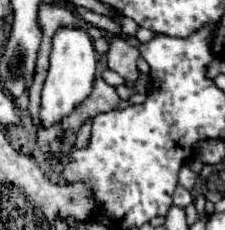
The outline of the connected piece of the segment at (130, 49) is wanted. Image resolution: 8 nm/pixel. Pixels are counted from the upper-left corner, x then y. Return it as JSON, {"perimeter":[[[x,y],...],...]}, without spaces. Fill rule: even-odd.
{"perimeter":[[[115,37],[111,41],[111,47],[109,47],[109,53],[107,53],[107,59],[109,59],[109,69],[119,73],[123,79],[125,79],[125,85],[129,89],[135,89],[135,83],[139,79],[139,69],[135,65],[139,57],[139,47]]]}

